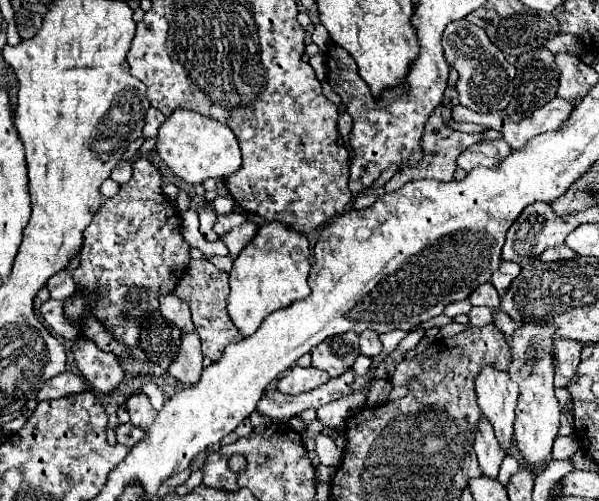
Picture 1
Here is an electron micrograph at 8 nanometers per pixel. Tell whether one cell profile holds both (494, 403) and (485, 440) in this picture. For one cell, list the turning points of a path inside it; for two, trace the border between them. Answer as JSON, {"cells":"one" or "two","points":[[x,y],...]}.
{"cells":"two","points":[[481,414],[484,414],[490,420],[496,439],[500,442],[503,450],[508,453]]}

